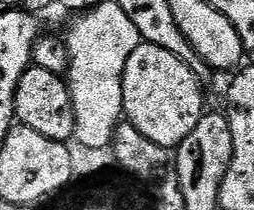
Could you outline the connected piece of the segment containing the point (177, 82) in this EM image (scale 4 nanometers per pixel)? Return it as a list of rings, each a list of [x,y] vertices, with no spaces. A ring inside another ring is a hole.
[[[141,41],[126,61],[122,81],[123,114],[150,141],[159,147],[175,149],[206,114],[201,80],[174,53]]]

